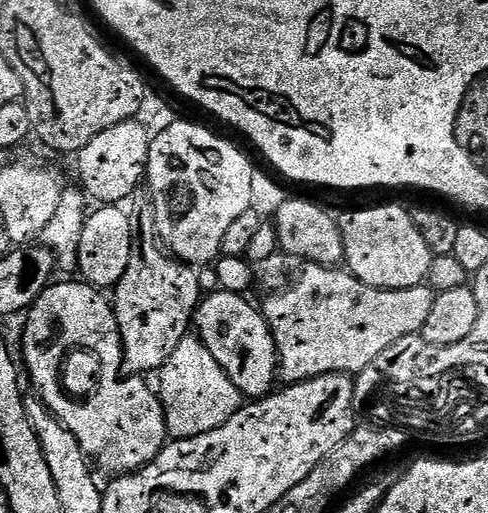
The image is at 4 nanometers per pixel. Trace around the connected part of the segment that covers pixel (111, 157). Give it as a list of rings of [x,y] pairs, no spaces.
[[[138,119],[126,120],[117,126],[109,126],[109,130],[101,130],[93,142],[86,144],[77,154],[79,160],[79,180],[82,191],[92,201],[103,206],[119,206],[134,194],[144,183],[149,162],[152,133],[139,124]]]

